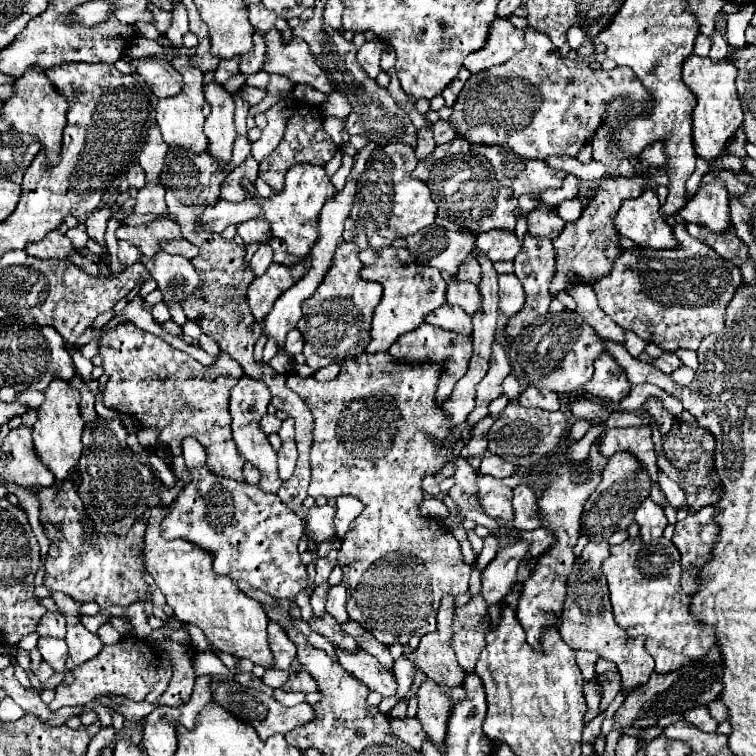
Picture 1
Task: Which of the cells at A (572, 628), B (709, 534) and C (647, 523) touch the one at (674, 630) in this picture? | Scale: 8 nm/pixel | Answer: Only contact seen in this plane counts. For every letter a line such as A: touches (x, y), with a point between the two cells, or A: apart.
A: touches (614, 618)
B: touches (681, 568)
C: touches (649, 541)

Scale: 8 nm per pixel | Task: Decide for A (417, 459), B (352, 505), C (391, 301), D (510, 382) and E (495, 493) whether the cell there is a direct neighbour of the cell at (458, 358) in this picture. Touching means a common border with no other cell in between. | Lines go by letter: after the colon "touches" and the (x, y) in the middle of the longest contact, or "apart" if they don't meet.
A: touches (423, 361)
B: apart
C: touches (405, 333)
D: apart
E: apart

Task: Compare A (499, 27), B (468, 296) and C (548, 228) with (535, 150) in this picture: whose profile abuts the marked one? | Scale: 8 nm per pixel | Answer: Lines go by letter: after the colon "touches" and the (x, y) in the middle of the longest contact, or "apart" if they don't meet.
A: touches (507, 59)
B: apart
C: apart

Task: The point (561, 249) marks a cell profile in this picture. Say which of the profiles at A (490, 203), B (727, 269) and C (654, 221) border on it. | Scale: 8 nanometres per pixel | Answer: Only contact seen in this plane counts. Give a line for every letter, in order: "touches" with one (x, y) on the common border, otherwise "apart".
A: apart
B: touches (611, 269)
C: touches (620, 208)

